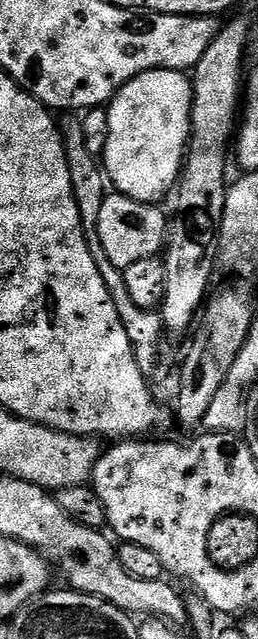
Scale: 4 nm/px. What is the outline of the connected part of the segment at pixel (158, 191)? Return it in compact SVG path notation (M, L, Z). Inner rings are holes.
M151 69L122 86L106 107L109 136L101 160L110 185L141 203L156 205L176 187L191 139L192 79L181 70Z

